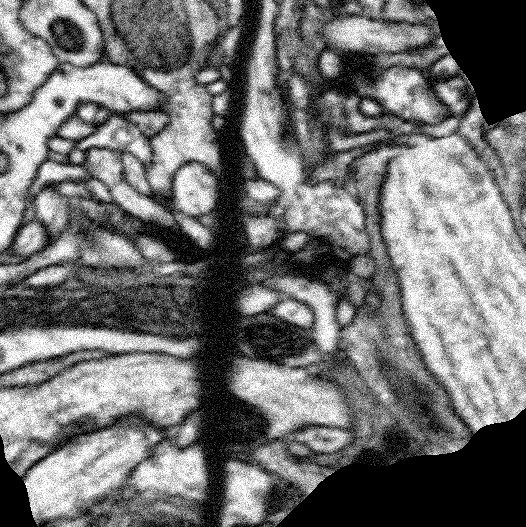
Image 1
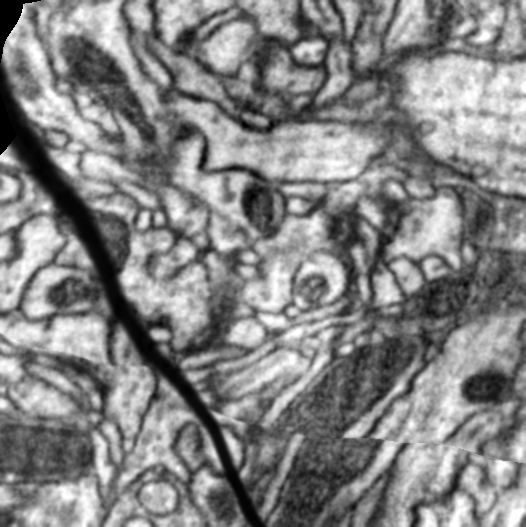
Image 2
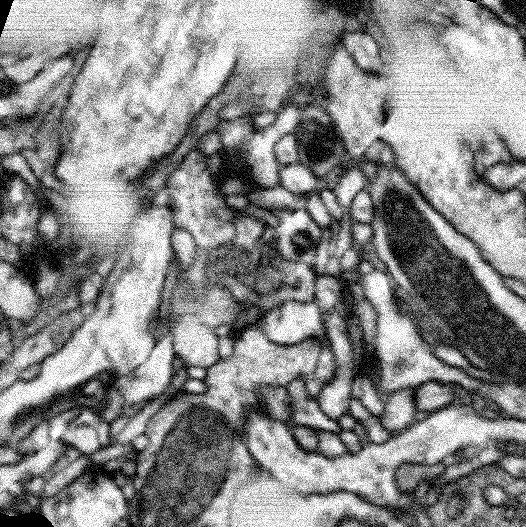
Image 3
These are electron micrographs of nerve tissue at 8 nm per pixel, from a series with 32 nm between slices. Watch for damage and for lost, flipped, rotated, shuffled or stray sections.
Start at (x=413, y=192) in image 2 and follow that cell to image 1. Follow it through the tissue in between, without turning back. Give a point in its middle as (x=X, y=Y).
(x=363, y=266)

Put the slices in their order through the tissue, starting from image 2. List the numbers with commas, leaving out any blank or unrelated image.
2, 3, 1

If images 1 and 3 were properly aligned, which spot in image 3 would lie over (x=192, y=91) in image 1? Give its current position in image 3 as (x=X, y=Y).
(x=217, y=386)

